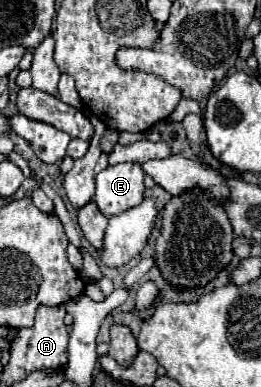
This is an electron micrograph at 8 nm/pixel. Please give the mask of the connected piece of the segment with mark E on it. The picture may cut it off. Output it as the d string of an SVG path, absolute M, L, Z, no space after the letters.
M137 163L109 165L97 177L95 203L105 217L119 215L143 201L143 171Z

